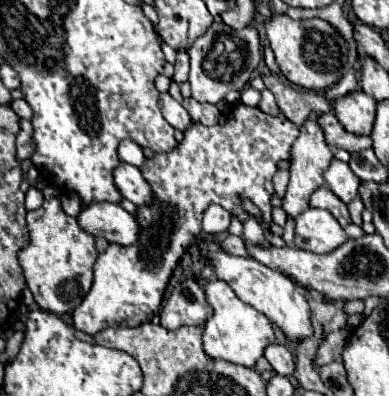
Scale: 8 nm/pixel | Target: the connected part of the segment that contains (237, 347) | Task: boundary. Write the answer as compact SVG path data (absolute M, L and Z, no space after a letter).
M209 280L205 284L207 304L213 308L213 316L207 320L203 328L203 348L205 354L213 360L227 360L239 366L255 368L255 362L263 356L263 350L271 340L275 340L271 320L255 310L253 306L241 302L229 284L221 280Z

